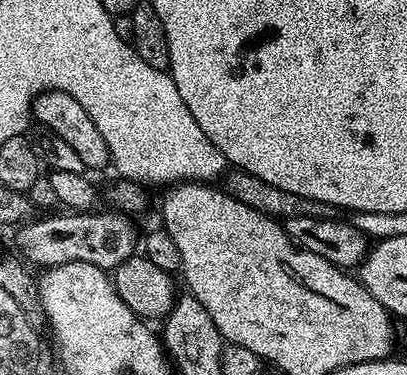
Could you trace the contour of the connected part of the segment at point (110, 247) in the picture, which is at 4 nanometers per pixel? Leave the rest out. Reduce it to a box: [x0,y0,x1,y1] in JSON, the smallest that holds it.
[17,209,140,273]

